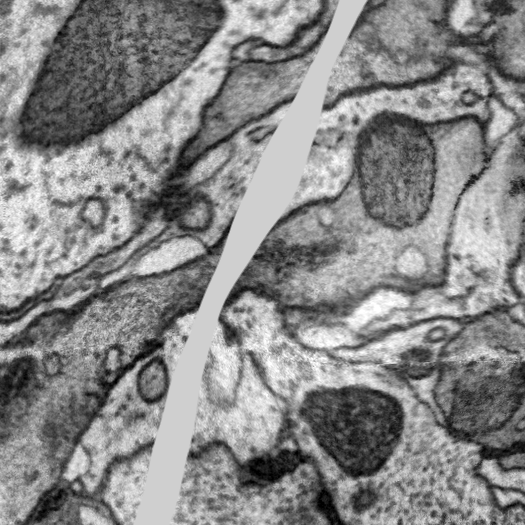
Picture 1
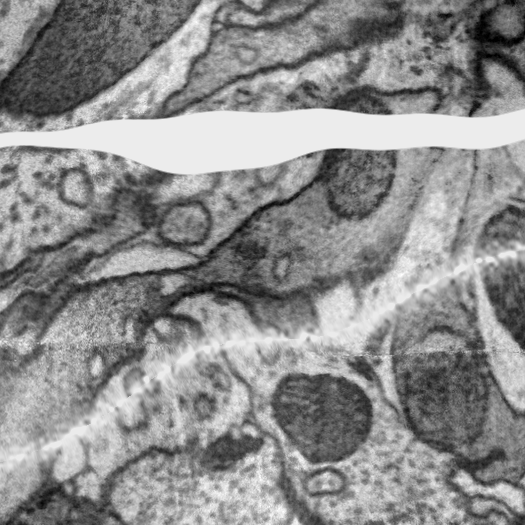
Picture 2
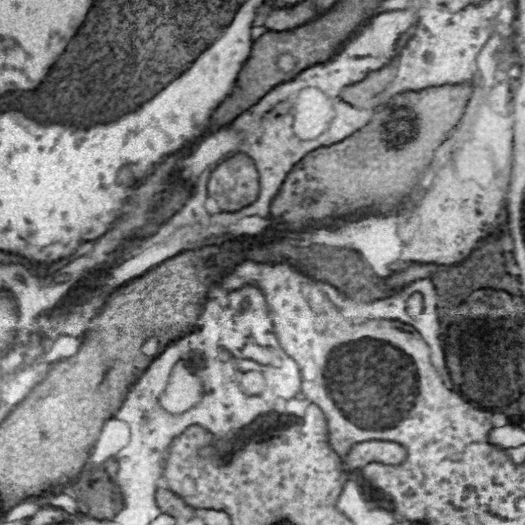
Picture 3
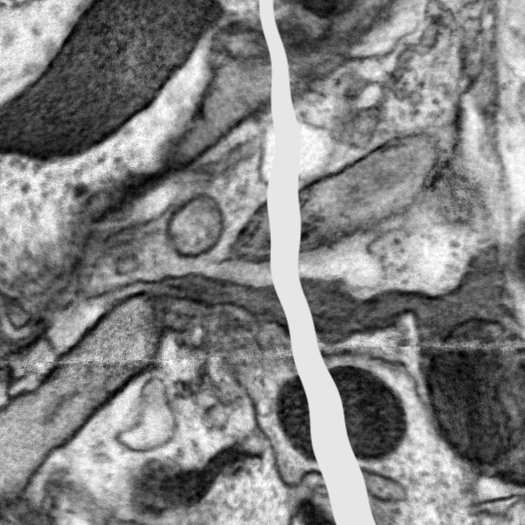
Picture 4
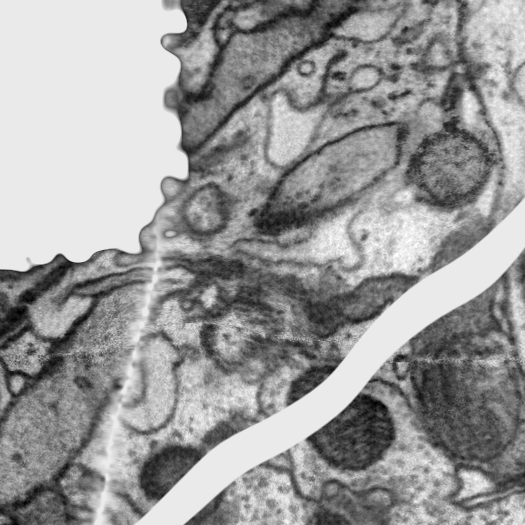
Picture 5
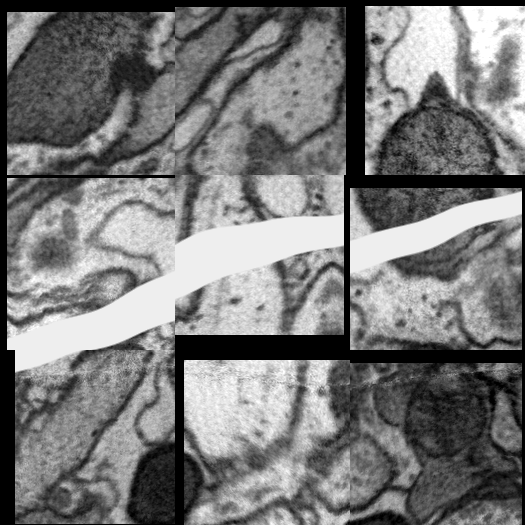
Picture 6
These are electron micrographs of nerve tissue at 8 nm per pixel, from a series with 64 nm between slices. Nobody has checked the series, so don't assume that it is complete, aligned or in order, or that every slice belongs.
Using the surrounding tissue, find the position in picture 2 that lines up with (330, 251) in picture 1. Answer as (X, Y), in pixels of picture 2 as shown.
(292, 255)

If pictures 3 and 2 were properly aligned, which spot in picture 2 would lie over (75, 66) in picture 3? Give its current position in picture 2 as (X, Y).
(40, 57)

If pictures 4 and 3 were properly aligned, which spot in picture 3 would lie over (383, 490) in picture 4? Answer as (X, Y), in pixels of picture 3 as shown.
(397, 457)

